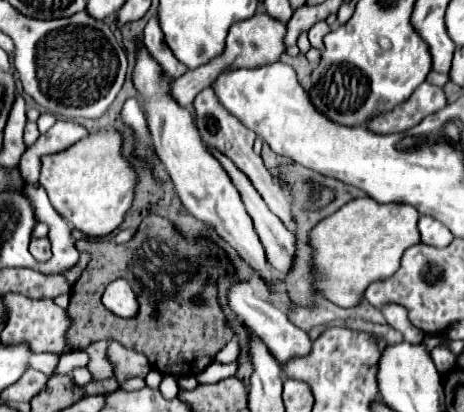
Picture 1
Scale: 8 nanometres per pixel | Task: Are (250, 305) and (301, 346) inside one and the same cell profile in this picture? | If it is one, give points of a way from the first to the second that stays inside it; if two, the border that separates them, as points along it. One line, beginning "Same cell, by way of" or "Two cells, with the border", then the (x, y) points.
Same cell, by way of (279, 320)

